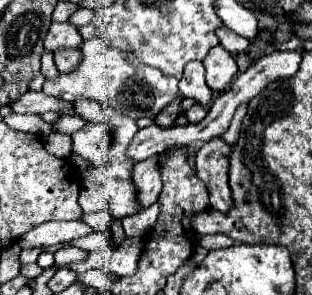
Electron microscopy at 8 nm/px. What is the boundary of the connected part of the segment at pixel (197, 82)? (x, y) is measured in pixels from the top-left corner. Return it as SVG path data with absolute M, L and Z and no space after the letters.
M188 62L188 66L184 68L184 76L180 80L180 92L182 96L192 98L202 106L212 102L212 90L206 84L206 70L202 62Z

